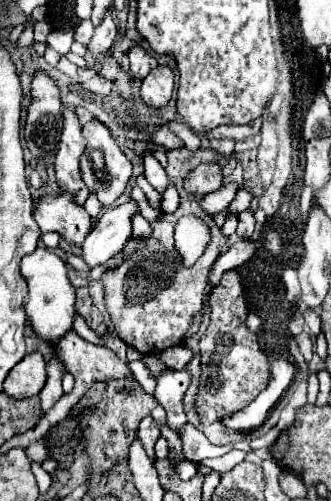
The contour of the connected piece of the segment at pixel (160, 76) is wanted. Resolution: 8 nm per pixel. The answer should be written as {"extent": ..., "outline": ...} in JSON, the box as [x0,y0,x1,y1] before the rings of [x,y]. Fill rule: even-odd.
{"extent":[140,65,174,107],"outline":[[[158,65],[152,69],[140,87],[140,95],[146,105],[150,107],[164,107],[170,101],[174,89],[174,71],[168,65]]]}

